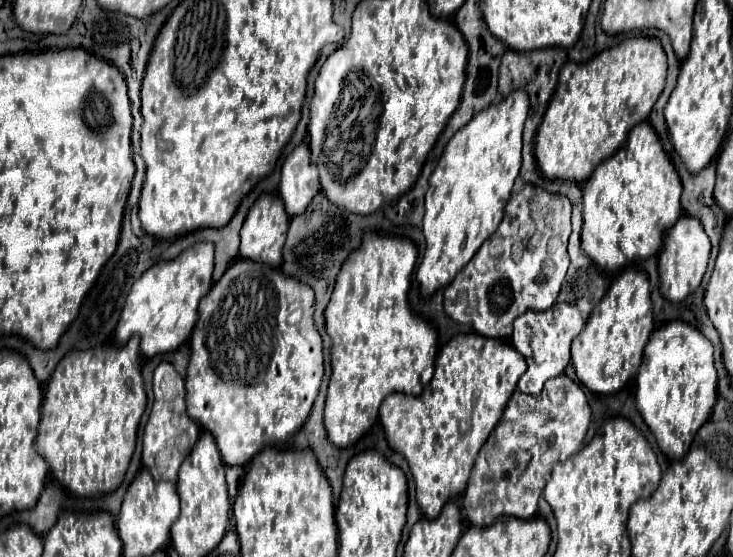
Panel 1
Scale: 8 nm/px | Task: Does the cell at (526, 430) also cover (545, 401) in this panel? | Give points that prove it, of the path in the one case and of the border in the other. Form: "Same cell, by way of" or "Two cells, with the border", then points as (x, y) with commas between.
Same cell, by way of (542, 417)

